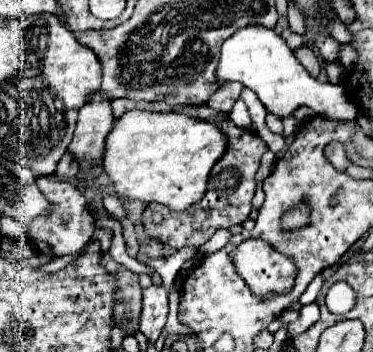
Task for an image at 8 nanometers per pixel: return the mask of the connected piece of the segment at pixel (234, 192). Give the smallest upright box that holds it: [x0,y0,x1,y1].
[148,120,266,250]

